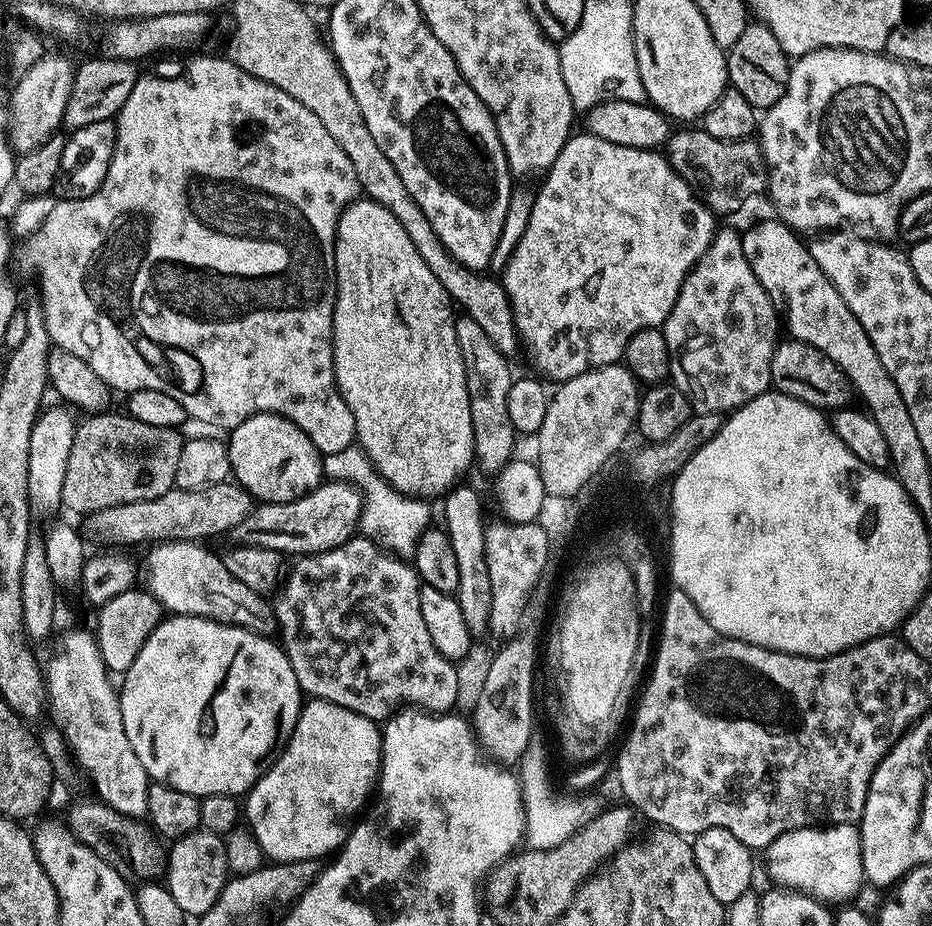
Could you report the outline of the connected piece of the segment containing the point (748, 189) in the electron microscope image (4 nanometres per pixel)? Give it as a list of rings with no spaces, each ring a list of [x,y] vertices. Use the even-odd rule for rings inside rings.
[[[703,130],[677,131],[666,145],[666,155],[672,166],[686,180],[695,182],[702,192],[704,187],[703,195],[706,197],[706,202],[716,214],[738,211],[747,200],[754,199],[768,186],[769,174],[768,165],[764,161],[764,150],[752,138],[723,140],[714,138],[709,132]]]

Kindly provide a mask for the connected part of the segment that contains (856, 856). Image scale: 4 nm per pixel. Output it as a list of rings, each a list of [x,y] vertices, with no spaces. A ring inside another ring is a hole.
[[[855,823],[800,828],[770,842],[766,849],[768,872],[789,887],[799,888],[821,901],[838,900],[859,890],[865,883],[860,830]]]

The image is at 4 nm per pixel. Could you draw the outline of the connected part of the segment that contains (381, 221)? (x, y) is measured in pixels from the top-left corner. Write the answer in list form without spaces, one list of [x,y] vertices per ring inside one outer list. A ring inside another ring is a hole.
[[[356,198],[345,207],[340,214],[340,219],[336,222],[336,309],[334,310],[334,322],[332,323],[332,349],[334,350],[334,366],[336,367],[336,387],[340,390],[340,396],[346,402],[346,406],[350,406],[350,410],[354,414],[354,426],[356,427],[356,440],[358,441],[364,452],[372,459],[372,465],[376,467],[382,479],[405,496],[414,496],[417,498],[429,498],[428,496],[439,497],[441,494],[447,493],[448,489],[460,478],[458,477],[466,468],[466,464],[471,463],[472,453],[476,447],[474,442],[474,430],[472,429],[472,411],[470,410],[470,394],[468,393],[468,383],[466,382],[466,370],[464,369],[464,359],[460,353],[458,346],[458,338],[456,337],[457,317],[452,316],[452,308],[454,309],[454,301],[449,296],[447,290],[442,286],[442,282],[438,282],[438,278],[434,278],[434,274],[430,270],[430,266],[426,266],[426,262],[422,258],[422,254],[414,246],[414,242],[410,242],[410,234],[406,234],[406,230],[402,230],[402,222],[398,222],[398,218],[394,218],[394,214],[390,214],[390,210],[386,210],[386,206],[382,206],[377,200],[367,198]]]

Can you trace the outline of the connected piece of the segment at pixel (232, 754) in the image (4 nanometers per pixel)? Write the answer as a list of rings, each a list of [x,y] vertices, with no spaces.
[[[169,615],[161,619],[160,624],[146,638],[142,650],[138,650],[138,658],[130,666],[130,670],[123,673],[124,685],[119,685],[120,709],[122,722],[126,726],[126,738],[138,754],[138,762],[146,769],[153,781],[169,784],[174,790],[182,790],[186,794],[203,798],[210,794],[226,794],[227,796],[243,797],[249,788],[258,783],[260,777],[272,767],[272,763],[280,756],[296,723],[300,717],[302,707],[302,693],[298,686],[298,678],[294,674],[294,666],[290,666],[288,654],[279,643],[260,636],[259,631],[242,628],[234,624],[220,624],[217,620],[208,620],[204,616]]]

